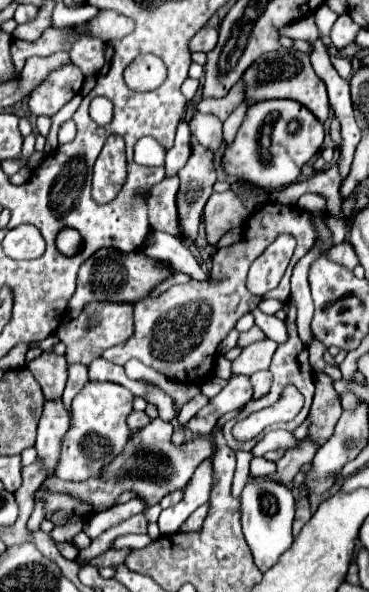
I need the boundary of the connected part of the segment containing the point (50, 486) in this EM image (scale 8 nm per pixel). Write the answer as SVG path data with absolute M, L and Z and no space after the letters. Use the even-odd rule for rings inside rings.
M154 418L146 428L134 432L128 438L124 450L108 466L102 468L100 476L92 476L82 482L66 482L66 480L52 476L44 482L44 488L48 492L72 494L72 496L80 498L82 502L90 504L94 508L94 512L110 510L110 504L118 502L120 494L128 492L128 490L132 490L138 500L146 502L146 506L152 506L154 502L160 502L166 494L170 494L174 490L182 490L188 484L194 468L202 460L206 460L214 454L214 444L210 442L208 436L196 436L196 438L176 446L176 444L172 444L172 434L174 434L174 428L170 422Z

